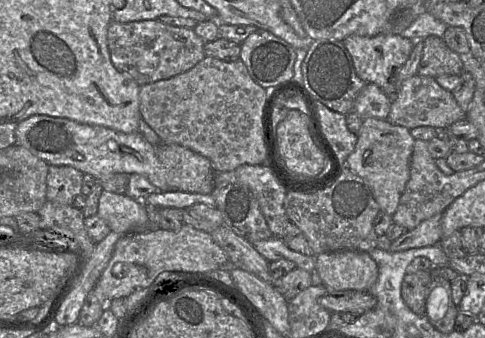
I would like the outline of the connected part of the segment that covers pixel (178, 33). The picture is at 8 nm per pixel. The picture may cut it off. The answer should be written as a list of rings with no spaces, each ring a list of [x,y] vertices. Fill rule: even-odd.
[[[158,19],[128,23],[112,21],[107,35],[113,65],[117,70],[130,74],[140,86],[190,70],[205,58],[205,43],[193,29],[164,24]]]

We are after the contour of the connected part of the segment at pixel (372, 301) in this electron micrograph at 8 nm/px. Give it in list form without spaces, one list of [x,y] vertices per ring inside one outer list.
[[[328,291],[319,299],[319,304],[333,312],[349,312],[360,316],[377,306],[377,299],[369,291]]]

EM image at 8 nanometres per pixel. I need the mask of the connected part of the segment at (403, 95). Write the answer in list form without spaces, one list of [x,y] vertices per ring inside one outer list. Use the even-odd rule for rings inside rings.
[[[417,74],[400,83],[386,120],[409,130],[429,126],[443,132],[449,125],[464,119],[466,111],[459,106],[452,92],[442,88],[435,78]]]

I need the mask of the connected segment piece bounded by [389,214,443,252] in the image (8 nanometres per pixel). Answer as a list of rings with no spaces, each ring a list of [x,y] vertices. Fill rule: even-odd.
[[[442,214],[422,221],[414,229],[406,231],[394,240],[389,248],[390,252],[400,252],[412,248],[439,245],[442,239]]]

